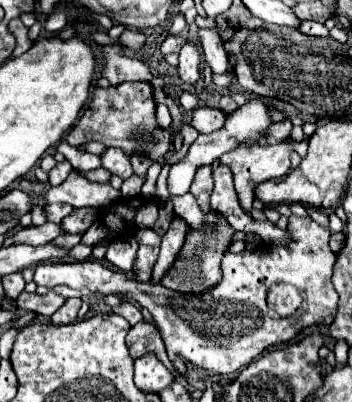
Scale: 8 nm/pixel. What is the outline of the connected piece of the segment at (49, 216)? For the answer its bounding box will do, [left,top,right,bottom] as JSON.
[44,204,72,222]

